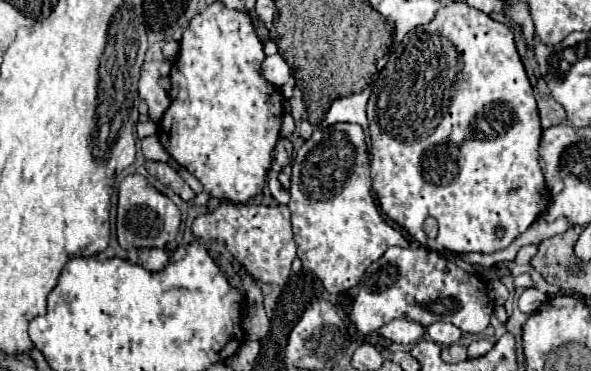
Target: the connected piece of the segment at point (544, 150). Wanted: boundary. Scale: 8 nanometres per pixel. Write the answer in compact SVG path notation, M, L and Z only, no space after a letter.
M557 124L543 130L539 144L539 166L551 194L559 194L559 190L563 190L563 182L559 178L559 156L575 140L575 130L569 124Z

